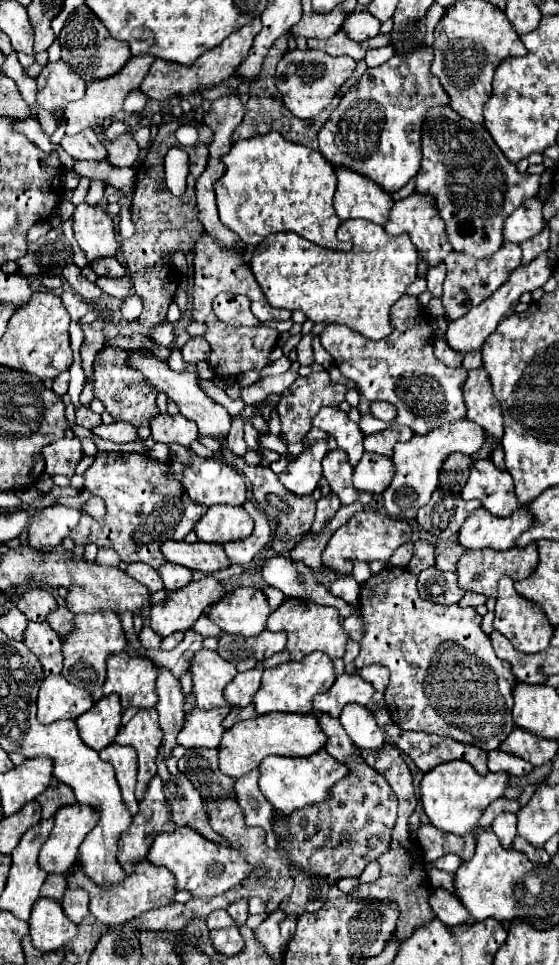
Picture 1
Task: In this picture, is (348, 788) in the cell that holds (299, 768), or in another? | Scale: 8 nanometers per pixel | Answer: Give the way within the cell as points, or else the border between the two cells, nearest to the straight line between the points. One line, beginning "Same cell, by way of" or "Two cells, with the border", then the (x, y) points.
Two cells, with the border (314, 804), (323, 804), (326, 800), (329, 800), (333, 787), (350, 775), (350, 767), (347, 764), (342, 764), (330, 753), (327, 753), (326, 750)

